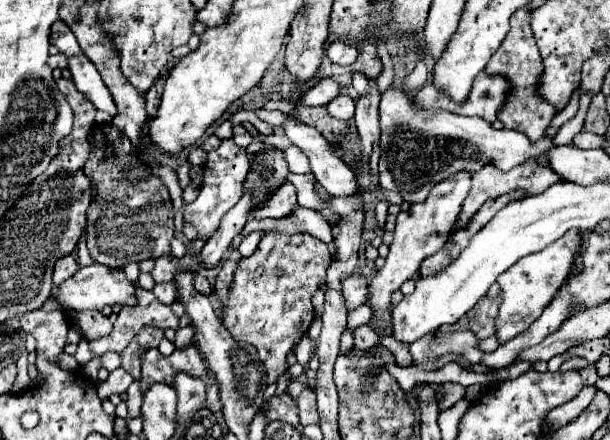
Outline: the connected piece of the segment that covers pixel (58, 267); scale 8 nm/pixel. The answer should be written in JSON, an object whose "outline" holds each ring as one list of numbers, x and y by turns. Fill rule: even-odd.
{"outline":[[73,256,67,258,59,258,59,262,55,264,55,278,53,284,61,286,67,278,71,278,75,274,75,270,79,270,79,262]]}

